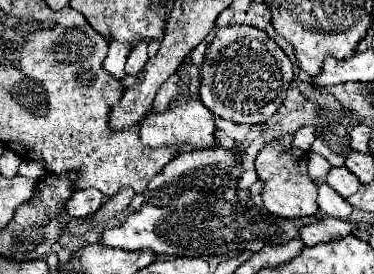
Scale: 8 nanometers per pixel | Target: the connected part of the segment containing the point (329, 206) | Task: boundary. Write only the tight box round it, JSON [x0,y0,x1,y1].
[318,183,354,219]

